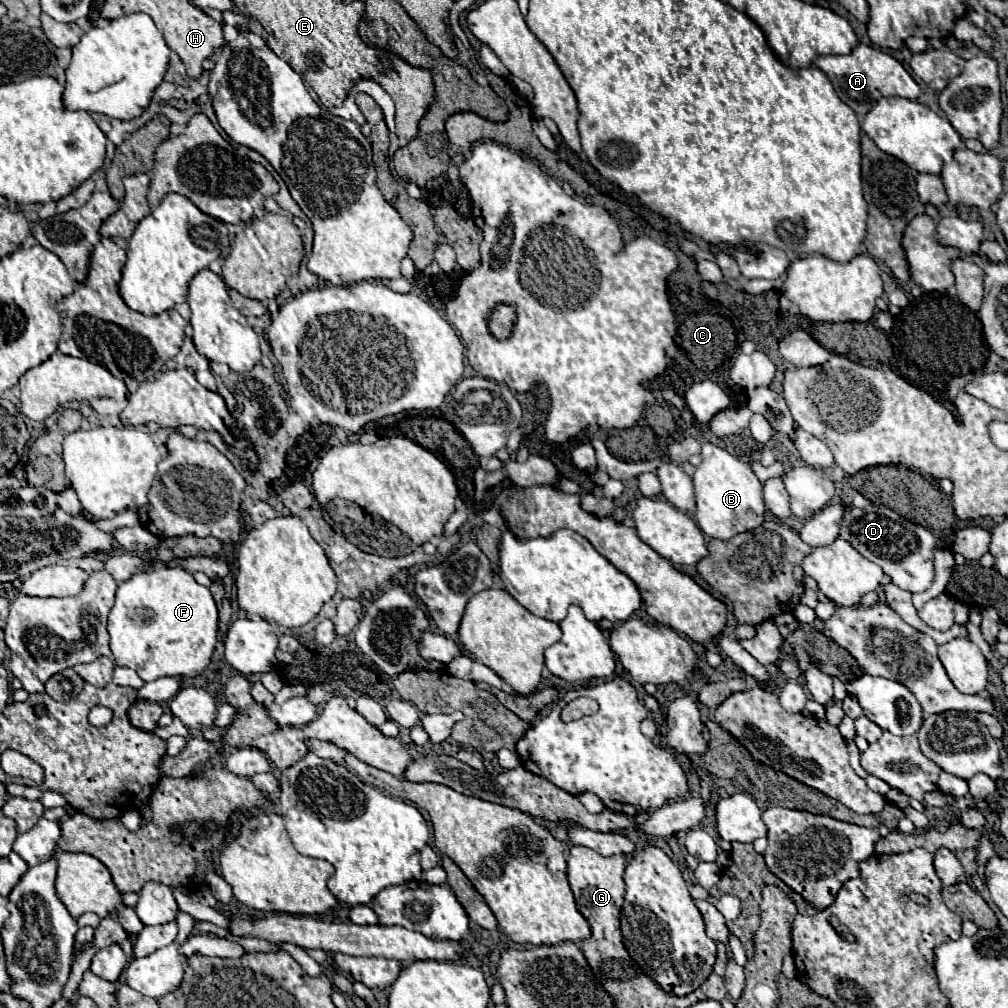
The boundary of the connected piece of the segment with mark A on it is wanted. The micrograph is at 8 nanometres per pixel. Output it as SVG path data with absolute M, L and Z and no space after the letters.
M858 44L848 56L818 56L814 66L828 76L838 98L858 116L866 116L876 106L878 98L884 96L902 96L908 100L916 100L920 96L920 86L896 58L866 44Z

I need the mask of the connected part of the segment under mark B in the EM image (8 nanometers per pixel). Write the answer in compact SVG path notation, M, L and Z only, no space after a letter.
M704 444L702 446L702 464L694 474L694 490L696 490L696 524L698 528L710 536L720 540L730 540L736 534L758 528L764 522L766 504L762 498L762 484L748 468L746 462L734 458L726 450Z

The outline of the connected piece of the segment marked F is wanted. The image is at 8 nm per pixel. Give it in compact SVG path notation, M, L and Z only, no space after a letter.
M156 566L148 572L138 572L126 582L118 584L116 604L108 614L110 650L116 666L126 666L138 672L144 682L158 680L162 676L180 674L184 678L198 676L210 664L210 656L218 642L218 610L216 602L206 586L200 586L184 568Z

